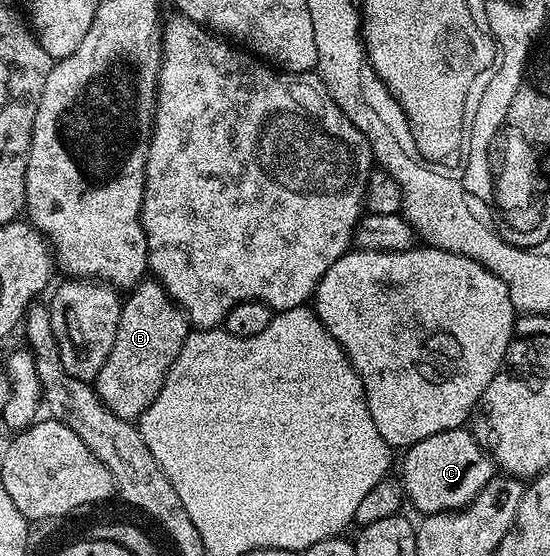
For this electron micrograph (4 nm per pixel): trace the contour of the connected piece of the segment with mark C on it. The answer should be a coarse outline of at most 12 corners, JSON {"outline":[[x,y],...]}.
{"outline":[[466,427],[405,448],[400,482],[423,516],[471,503],[496,464]]}

